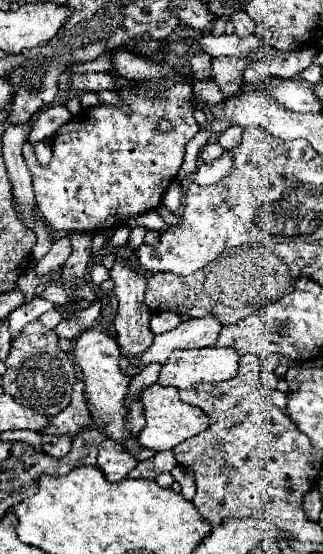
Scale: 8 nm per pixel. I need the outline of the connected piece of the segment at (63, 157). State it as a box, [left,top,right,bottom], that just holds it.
[23,81,199,233]

